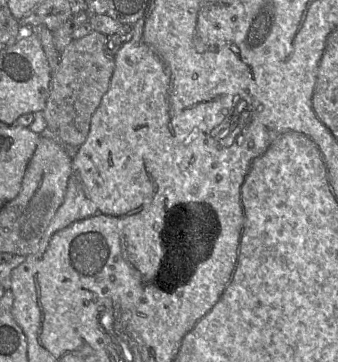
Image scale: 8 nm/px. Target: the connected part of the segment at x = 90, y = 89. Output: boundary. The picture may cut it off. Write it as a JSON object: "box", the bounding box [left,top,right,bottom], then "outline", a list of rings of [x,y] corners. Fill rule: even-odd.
{"box":[43,30,115,148],"outline":[[[93,30],[82,38],[73,39],[59,55],[59,64],[52,72],[51,89],[43,112],[47,127],[57,135],[60,143],[79,148],[88,136],[92,116],[109,88],[115,67],[114,57],[105,51],[106,39],[107,36]]]}

